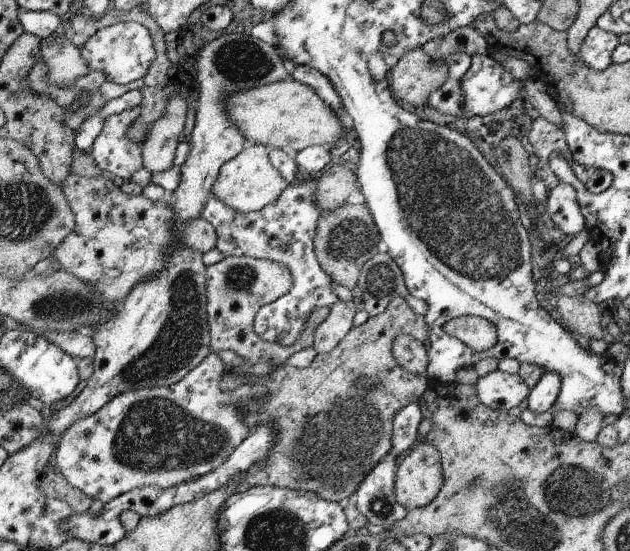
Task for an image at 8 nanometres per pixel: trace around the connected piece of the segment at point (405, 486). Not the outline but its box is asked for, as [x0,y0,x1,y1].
[395,442,444,511]

